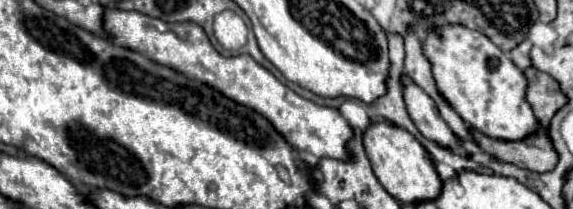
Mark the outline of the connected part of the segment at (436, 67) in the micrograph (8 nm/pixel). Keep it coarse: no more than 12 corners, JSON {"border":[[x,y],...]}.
{"border":[[428,31],[438,91],[468,127],[522,141],[524,71],[484,33]]}

